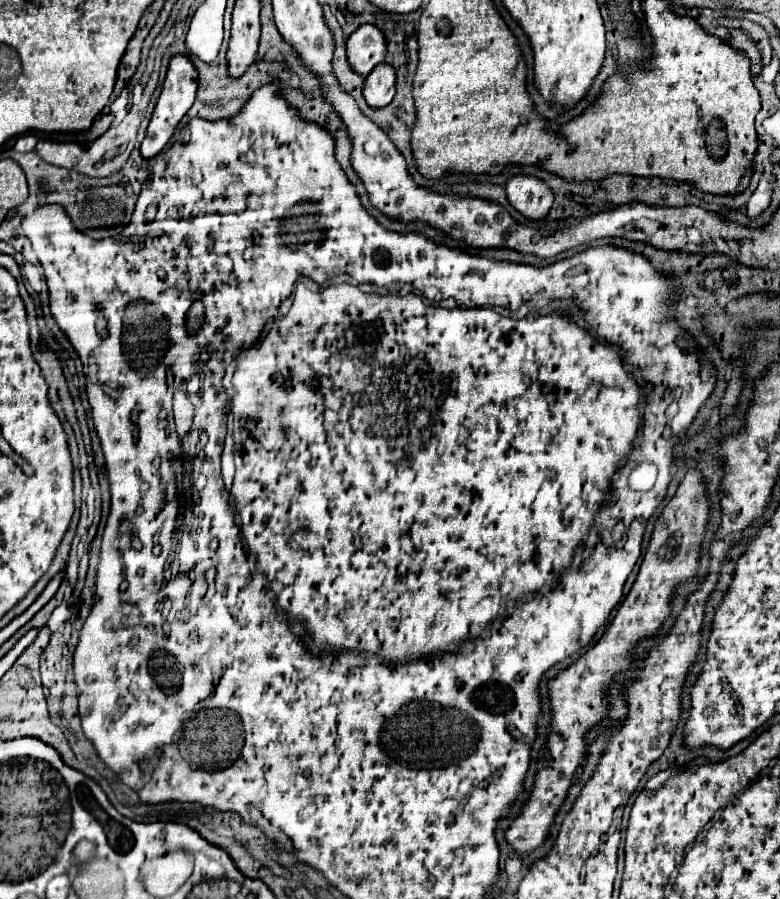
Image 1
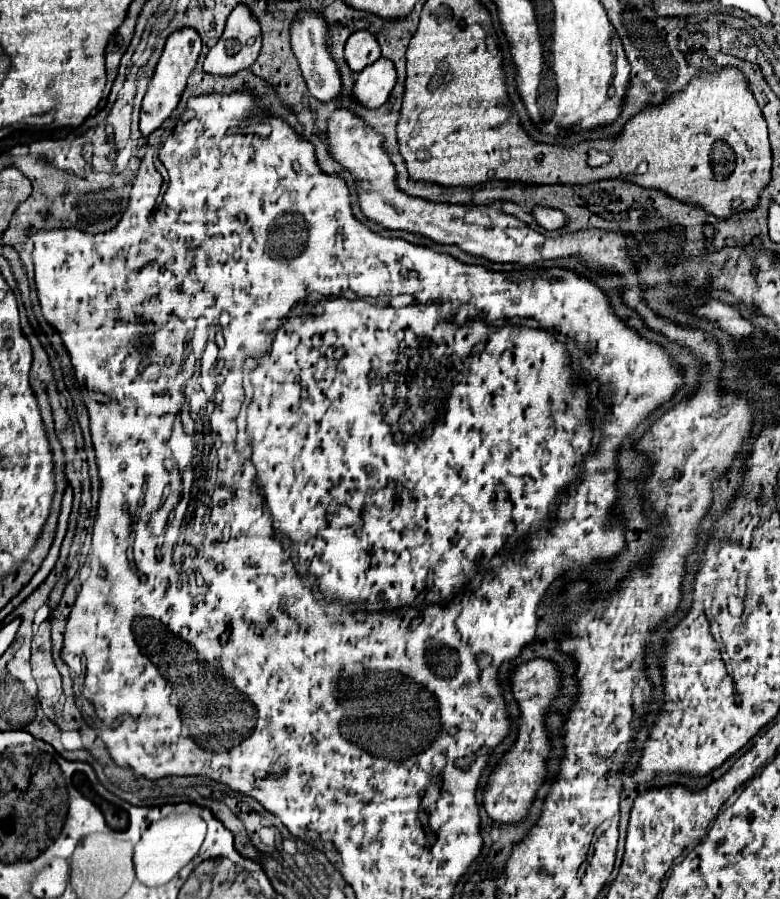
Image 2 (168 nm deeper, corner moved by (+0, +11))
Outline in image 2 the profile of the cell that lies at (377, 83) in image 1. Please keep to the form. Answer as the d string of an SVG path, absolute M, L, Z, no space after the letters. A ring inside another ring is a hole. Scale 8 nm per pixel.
M377 59L375 63L367 65L365 71L361 71L357 75L355 87L353 87L353 95L359 103L363 103L369 109L381 107L391 89L395 87L397 75L395 75L395 65L389 59Z

